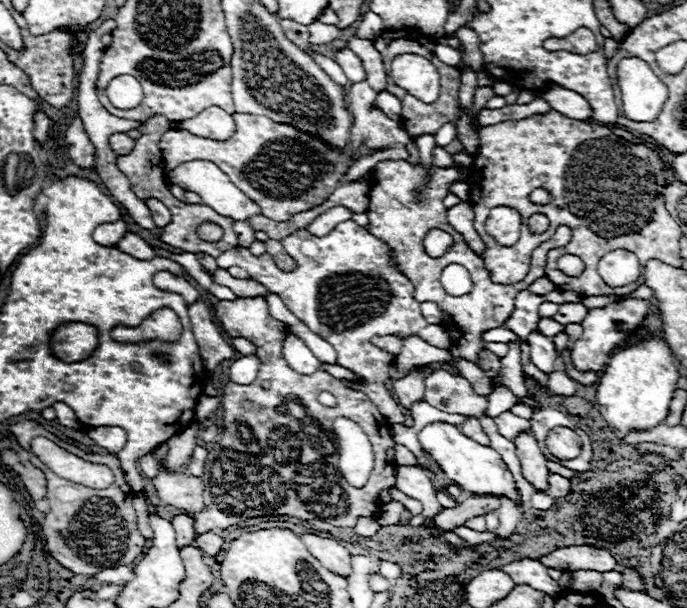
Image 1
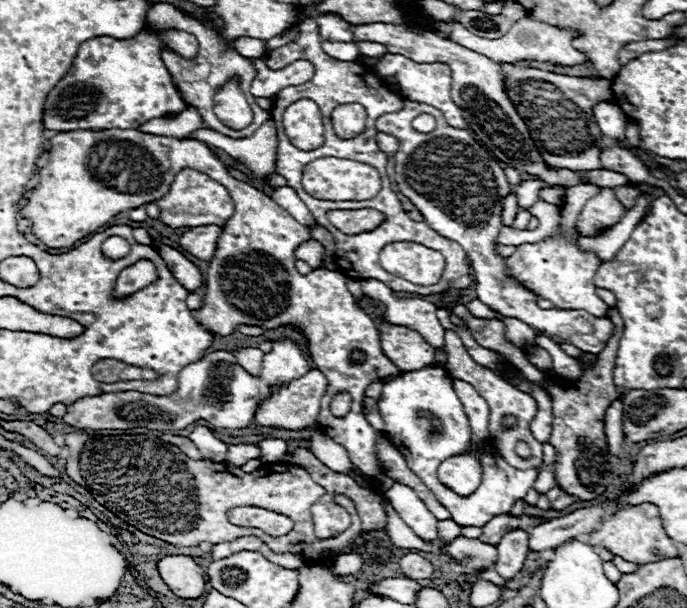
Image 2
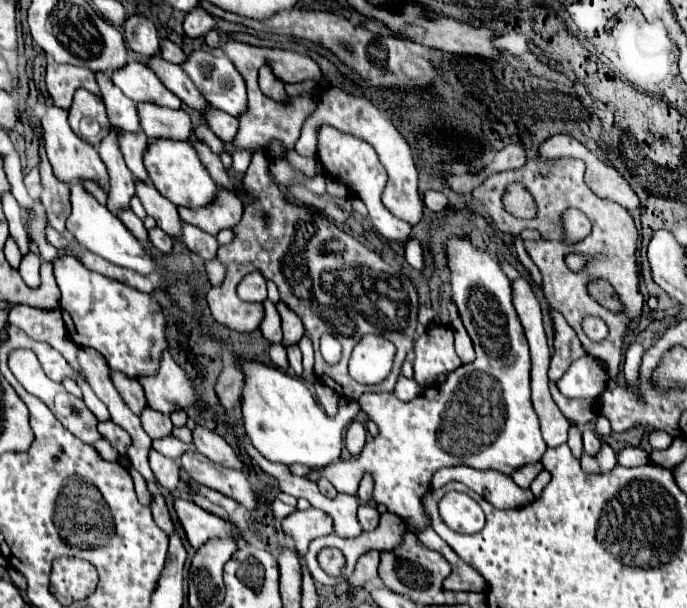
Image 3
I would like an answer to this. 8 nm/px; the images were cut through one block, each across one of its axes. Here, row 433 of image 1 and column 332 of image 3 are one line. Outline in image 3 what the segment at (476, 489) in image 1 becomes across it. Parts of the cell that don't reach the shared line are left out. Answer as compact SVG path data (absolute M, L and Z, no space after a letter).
M240 356L234 360L234 364L244 374L244 384L240 392L244 430L252 446L264 458L280 464L300 462L308 468L320 468L334 462L340 456L342 428L348 422L352 422L360 412L356 400L341 397L336 418L328 418L302 380L286 374L276 366L244 360Z

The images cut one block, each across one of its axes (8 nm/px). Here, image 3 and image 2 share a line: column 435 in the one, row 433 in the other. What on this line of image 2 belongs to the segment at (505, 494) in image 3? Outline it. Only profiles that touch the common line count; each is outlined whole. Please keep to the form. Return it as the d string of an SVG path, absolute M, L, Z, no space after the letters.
M454 380L454 390L456 390L456 396L462 400L464 412L472 424L472 434L474 434L472 440L476 444L482 444L488 438L488 404L486 404L486 400L482 396L478 396L478 392L462 380Z

